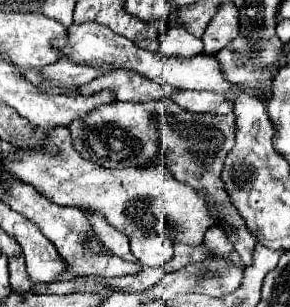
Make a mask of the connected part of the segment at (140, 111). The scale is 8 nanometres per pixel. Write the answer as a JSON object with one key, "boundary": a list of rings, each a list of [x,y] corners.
{"boundary":[[[160,100],[160,102],[114,102],[114,104],[106,104],[100,106],[98,110],[94,110],[92,114],[88,114],[84,118],[84,122],[72,122],[72,126],[68,128],[74,140],[74,148],[82,154],[82,158],[98,162],[104,168],[128,168],[128,166],[136,166],[136,168],[144,168],[154,164],[154,160],[158,158],[160,148],[168,148],[166,154],[166,164],[170,166],[174,178],[178,182],[184,182],[188,186],[194,186],[194,190],[200,190],[200,194],[204,194],[204,200],[208,202],[208,206],[214,206],[214,186],[216,186],[216,216],[220,218],[222,226],[224,226],[224,234],[228,234],[232,238],[232,244],[236,248],[236,252],[240,254],[240,260],[244,266],[252,264],[252,252],[256,246],[256,238],[246,230],[244,222],[238,220],[236,208],[232,206],[224,184],[220,180],[222,174],[222,166],[226,160],[226,154],[230,152],[230,148],[234,146],[234,114],[220,114],[220,116],[212,116],[212,118],[200,118],[200,114],[190,114],[186,110],[180,110],[180,106],[172,100]]]}

